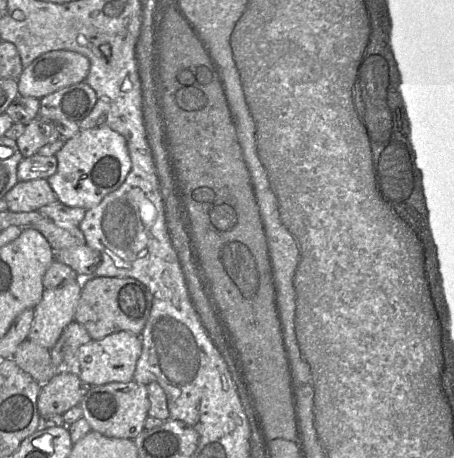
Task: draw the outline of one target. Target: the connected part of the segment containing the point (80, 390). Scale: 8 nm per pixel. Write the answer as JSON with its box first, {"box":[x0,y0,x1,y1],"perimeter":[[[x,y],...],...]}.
{"box":[38,370,91,417],"perimeter":[[[68,370],[60,371],[49,382],[41,386],[38,396],[40,417],[62,416],[72,407],[79,405],[91,387]]]}

